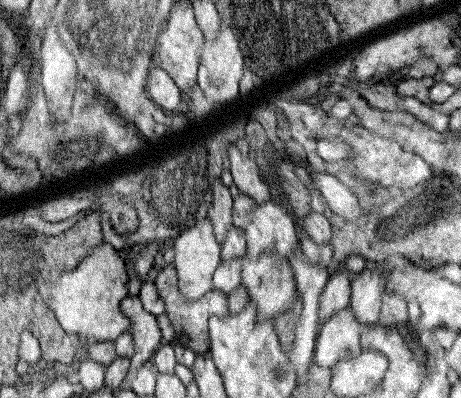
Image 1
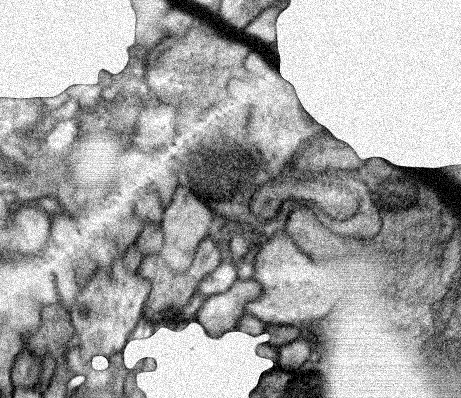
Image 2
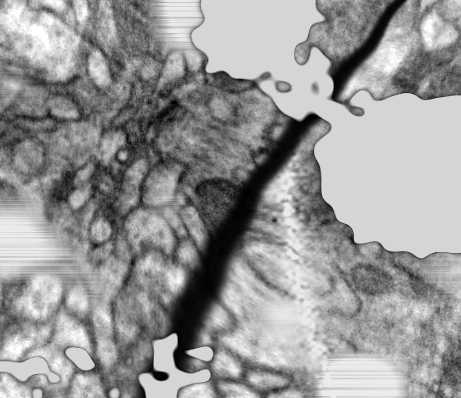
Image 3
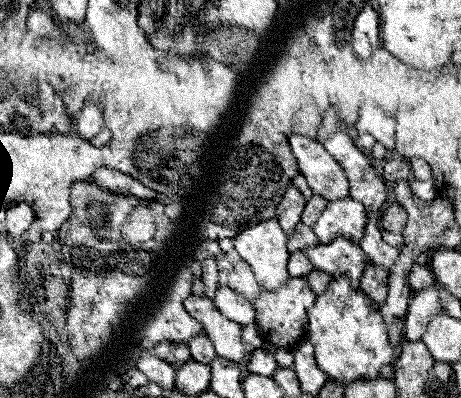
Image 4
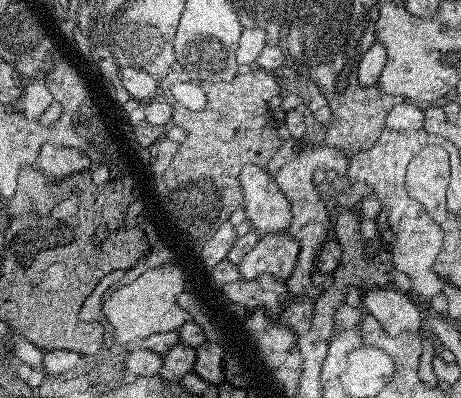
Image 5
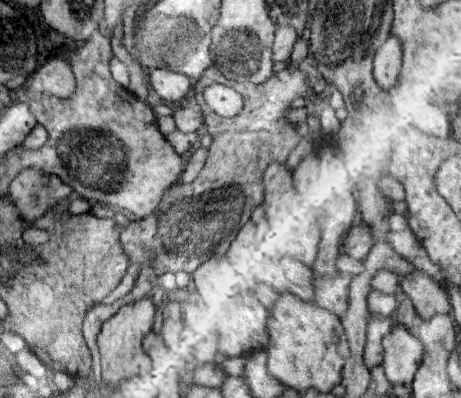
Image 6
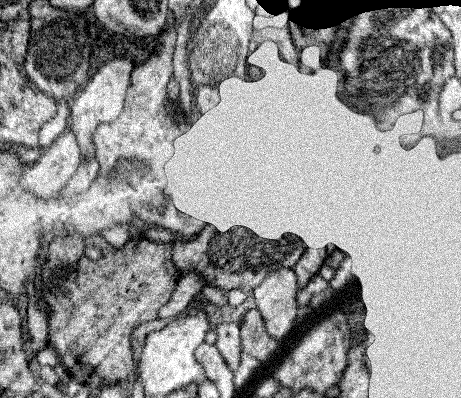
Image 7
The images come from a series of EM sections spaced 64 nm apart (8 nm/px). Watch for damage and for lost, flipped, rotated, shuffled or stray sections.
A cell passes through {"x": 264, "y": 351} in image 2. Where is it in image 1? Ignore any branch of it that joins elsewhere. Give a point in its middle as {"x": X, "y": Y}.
{"x": 115, "y": 374}

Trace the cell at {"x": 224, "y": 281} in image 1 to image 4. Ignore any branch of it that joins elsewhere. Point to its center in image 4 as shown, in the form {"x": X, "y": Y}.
{"x": 300, "y": 266}

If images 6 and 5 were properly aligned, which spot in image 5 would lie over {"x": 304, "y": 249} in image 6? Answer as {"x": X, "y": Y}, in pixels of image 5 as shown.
{"x": 284, "y": 264}

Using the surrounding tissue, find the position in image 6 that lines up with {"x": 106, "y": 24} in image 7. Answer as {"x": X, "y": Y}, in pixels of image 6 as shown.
{"x": 51, "y": 17}

